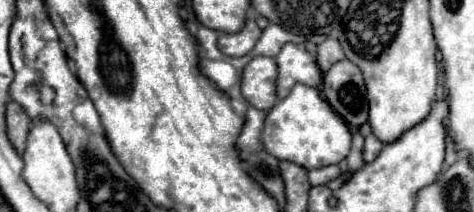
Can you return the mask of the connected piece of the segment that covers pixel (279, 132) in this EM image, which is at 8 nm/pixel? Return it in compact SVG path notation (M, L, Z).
M303 83L295 85L291 93L267 113L261 139L267 153L277 159L295 161L305 169L341 163L351 149L349 125L321 97L321 91L317 87L309 87Z

